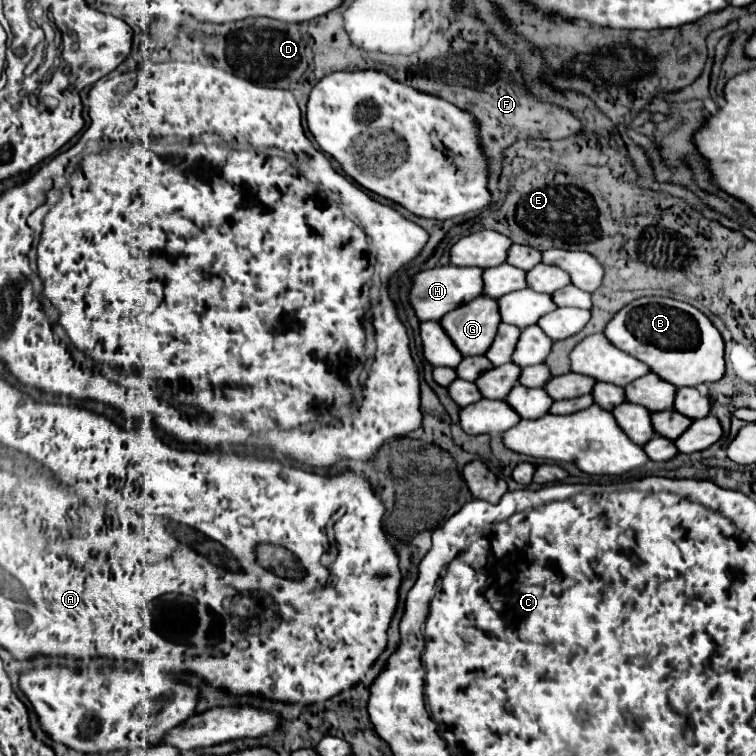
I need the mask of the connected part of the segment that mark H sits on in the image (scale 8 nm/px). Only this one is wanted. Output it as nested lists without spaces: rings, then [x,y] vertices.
[[[448,264],[414,274],[408,298],[410,298],[410,306],[416,312],[416,318],[420,322],[428,322],[428,320],[440,320],[444,314],[458,308],[460,304],[466,304],[476,296],[482,296],[482,288],[484,288],[482,268],[460,268]]]

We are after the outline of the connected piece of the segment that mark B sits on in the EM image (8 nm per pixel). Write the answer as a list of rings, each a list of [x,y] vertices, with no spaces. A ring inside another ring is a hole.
[[[660,296],[632,300],[606,324],[604,336],[676,388],[700,386],[724,376],[724,340],[720,332],[698,308],[686,302]]]

